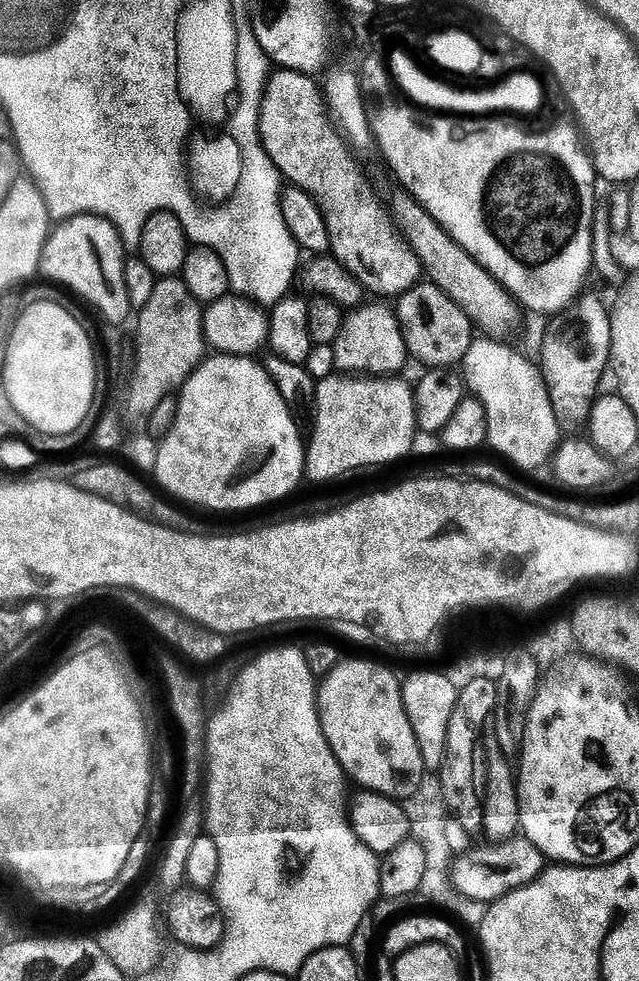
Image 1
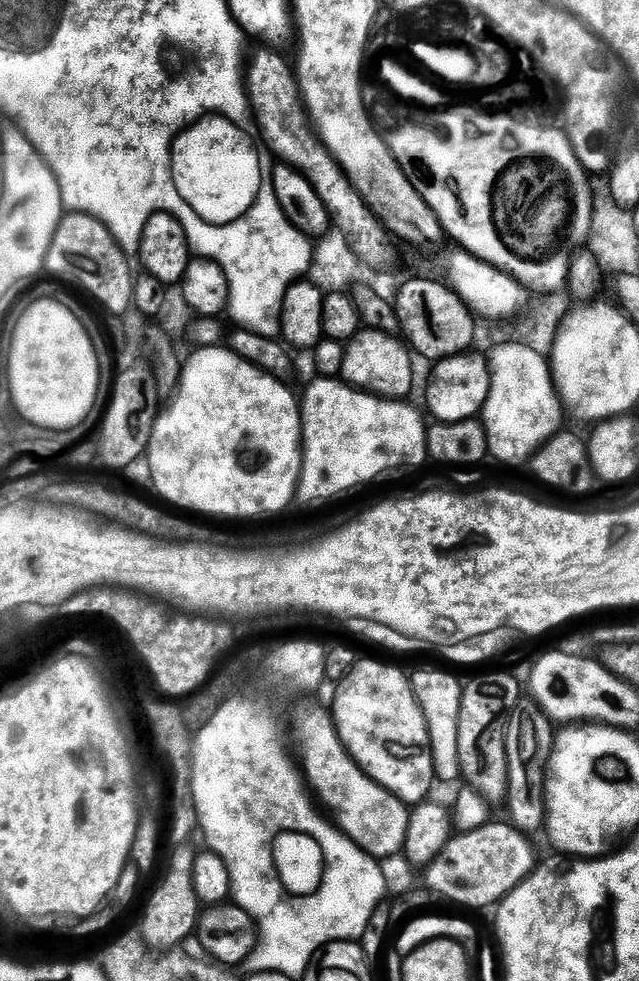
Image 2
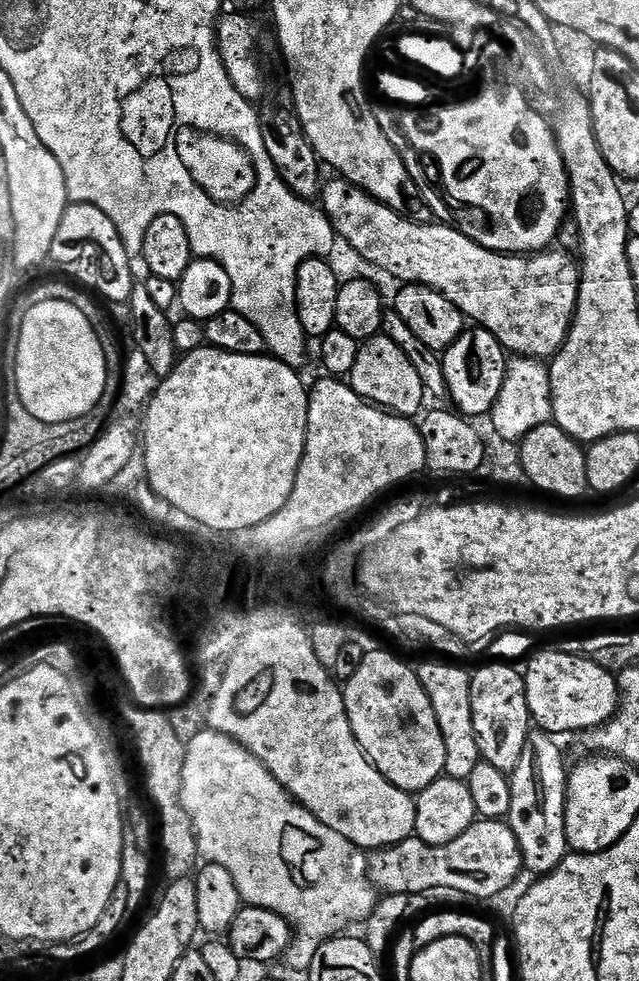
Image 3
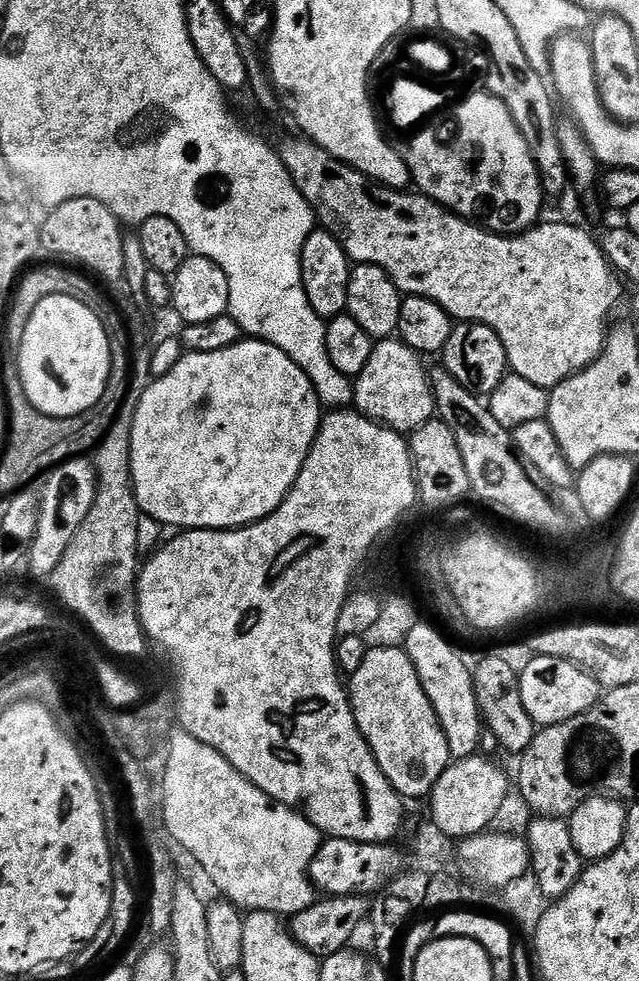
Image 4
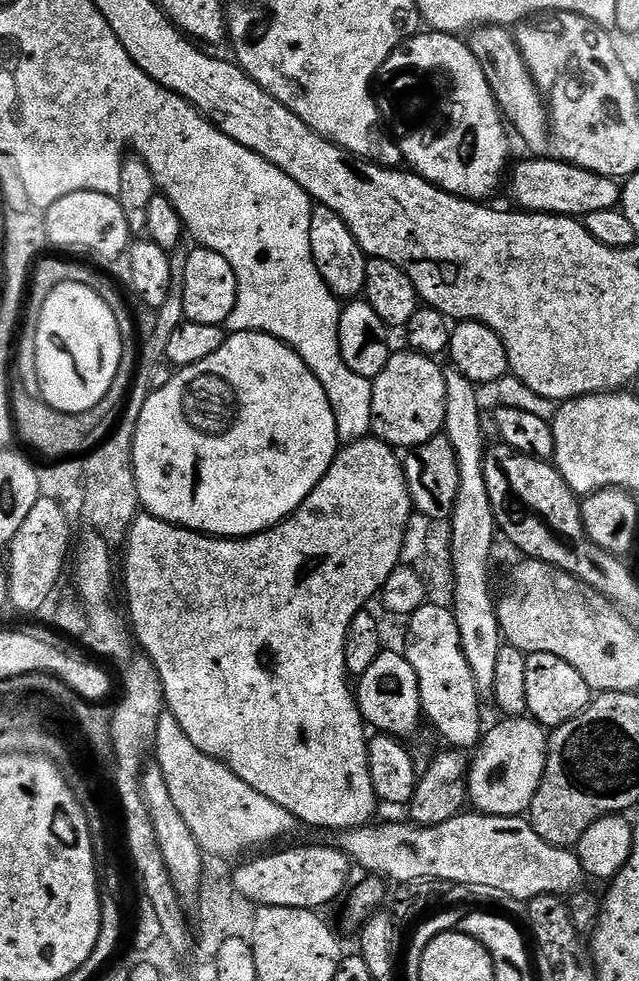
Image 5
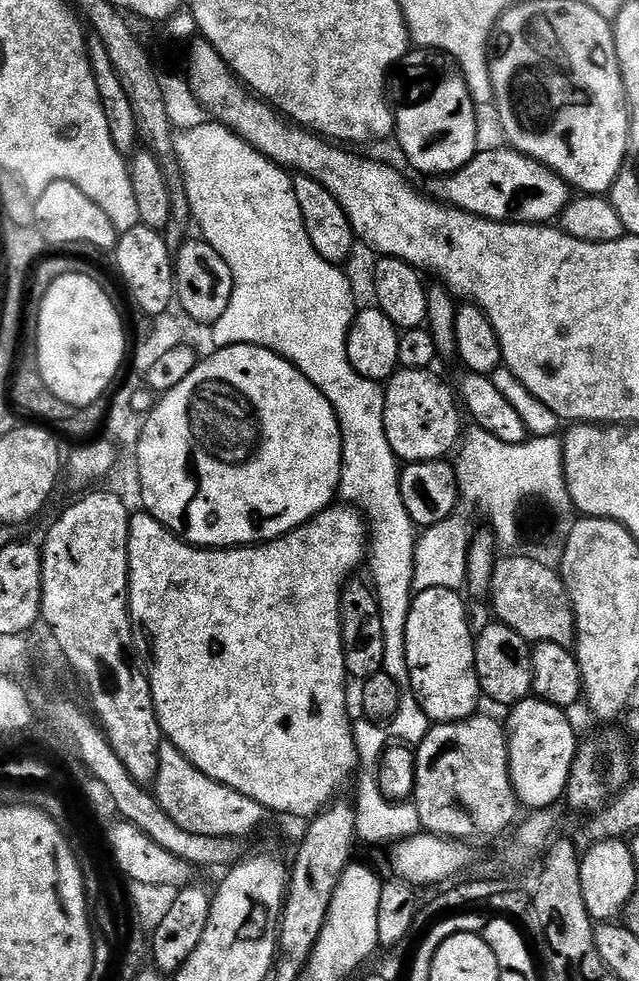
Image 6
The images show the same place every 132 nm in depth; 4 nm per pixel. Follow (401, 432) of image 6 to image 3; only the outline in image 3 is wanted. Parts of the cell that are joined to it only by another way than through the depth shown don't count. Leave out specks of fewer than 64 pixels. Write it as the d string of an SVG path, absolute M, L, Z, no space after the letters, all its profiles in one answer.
M383 334L361 343L358 362L354 362L350 377L350 387L369 404L375 404L397 416L416 418L425 407L424 379L418 374L408 355L391 338Z

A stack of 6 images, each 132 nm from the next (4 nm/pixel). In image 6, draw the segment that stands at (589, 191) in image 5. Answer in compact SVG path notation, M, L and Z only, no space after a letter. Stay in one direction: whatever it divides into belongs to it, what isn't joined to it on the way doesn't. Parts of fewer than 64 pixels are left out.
M507 147L477 151L469 164L435 181L435 195L453 208L461 208L486 220L543 225L555 221L570 199L568 181L533 156Z

